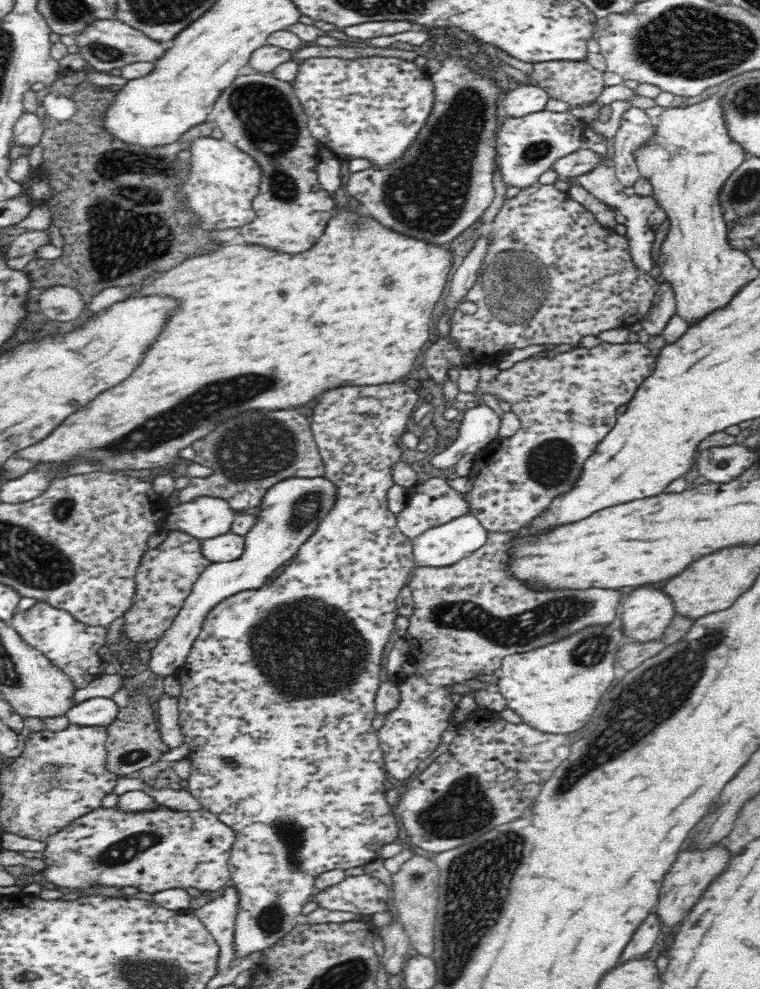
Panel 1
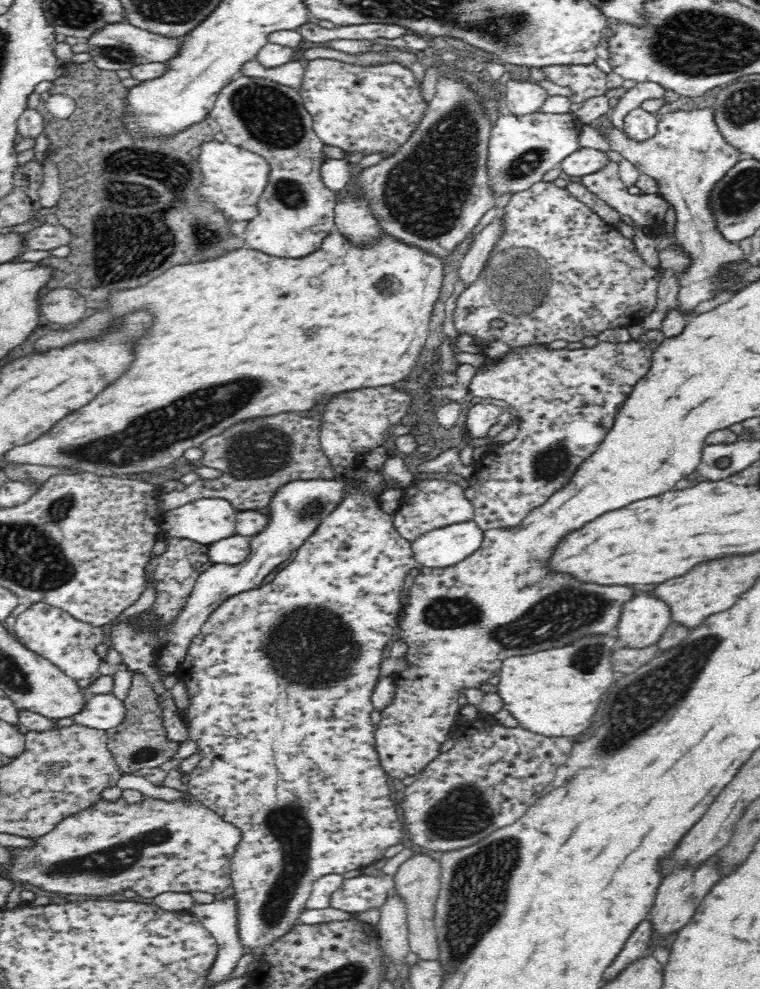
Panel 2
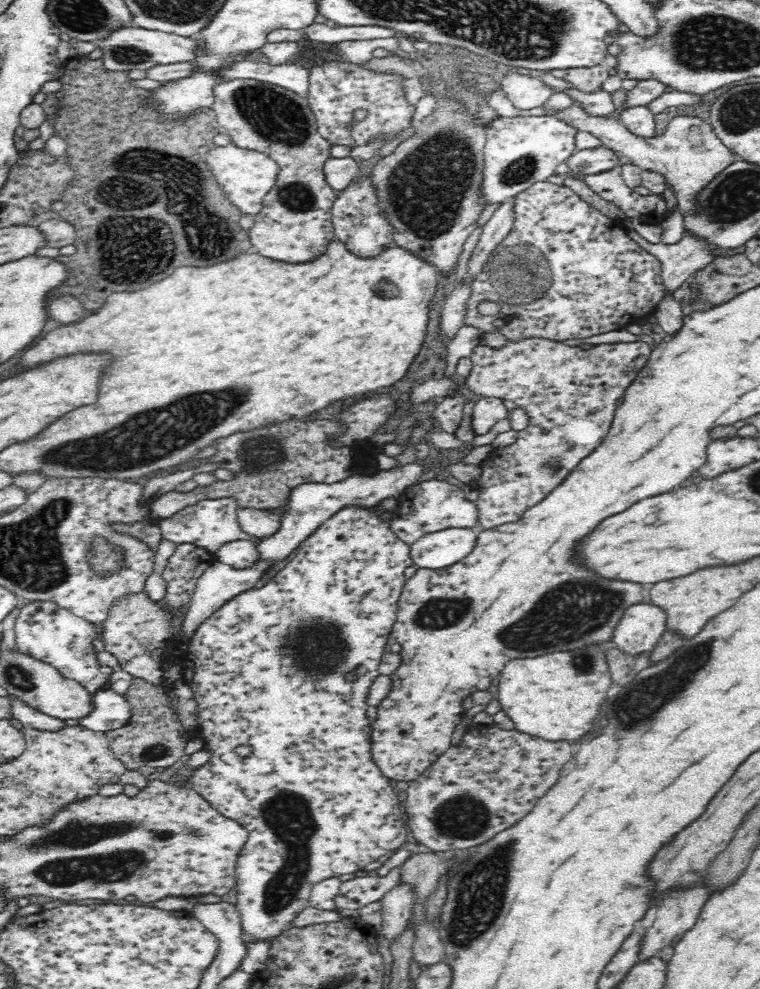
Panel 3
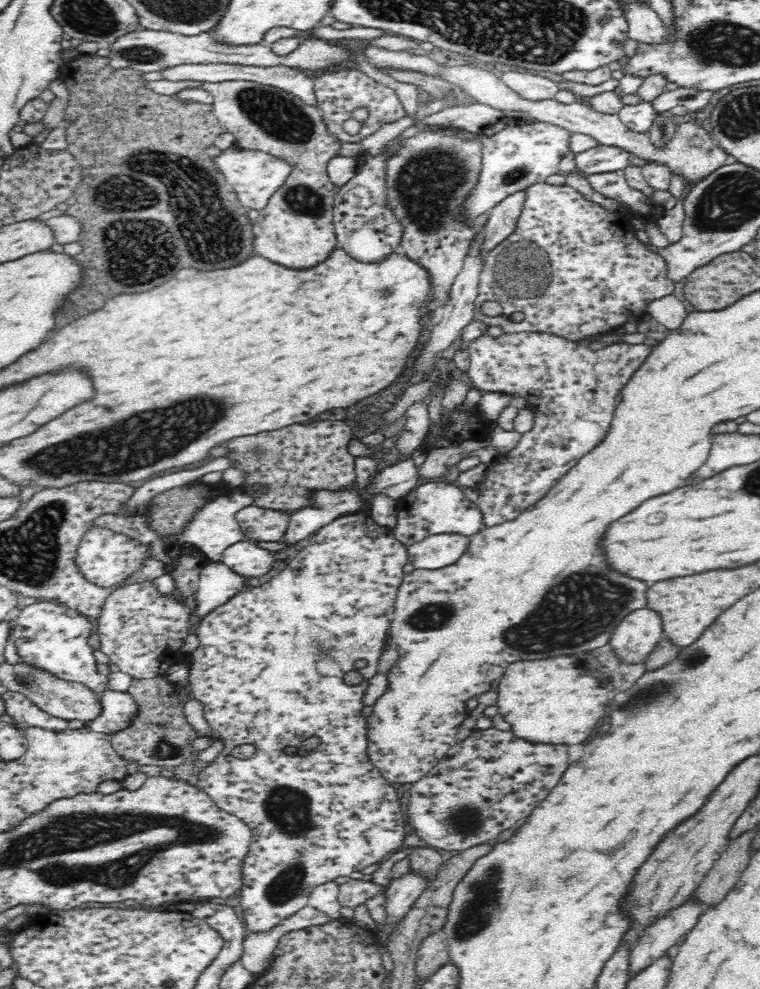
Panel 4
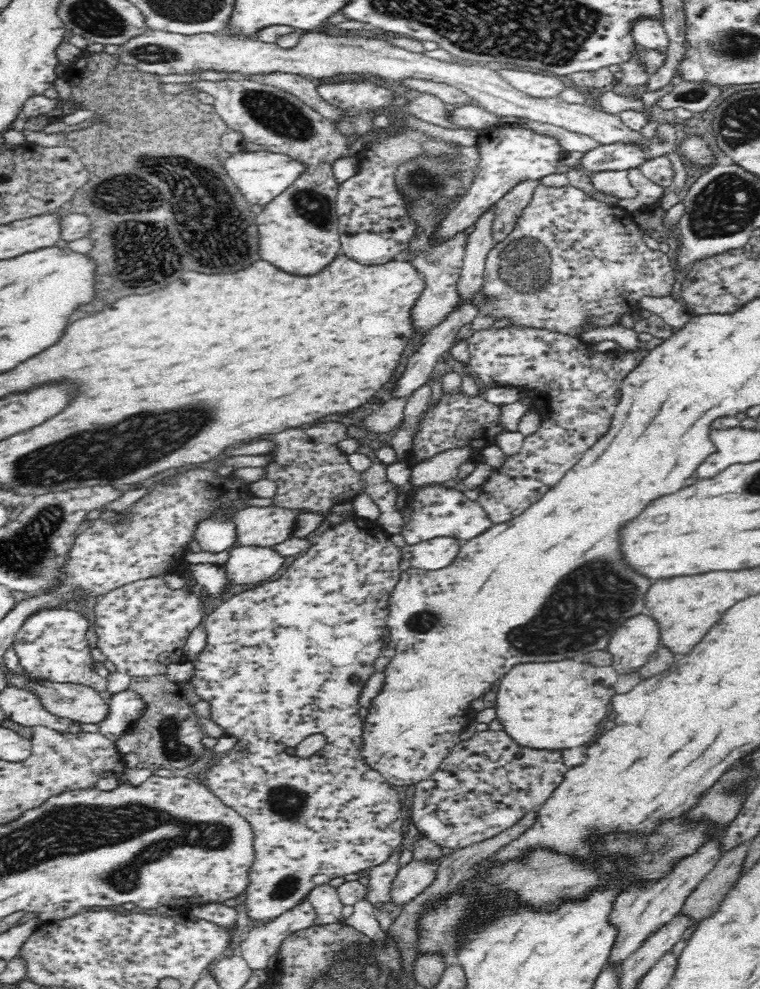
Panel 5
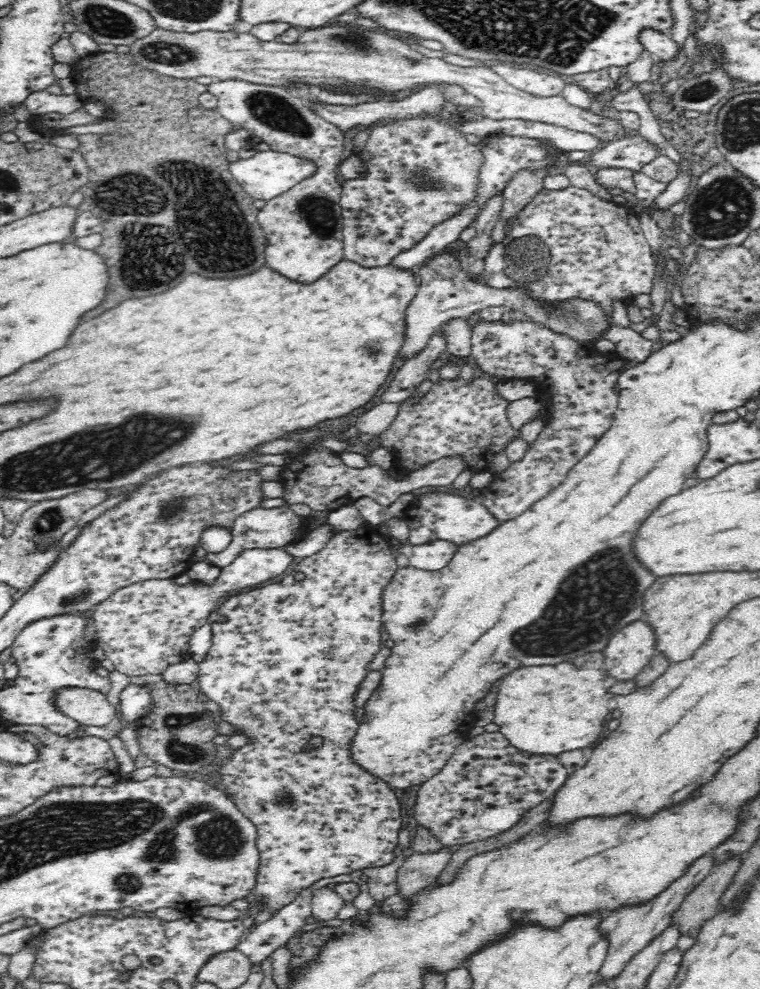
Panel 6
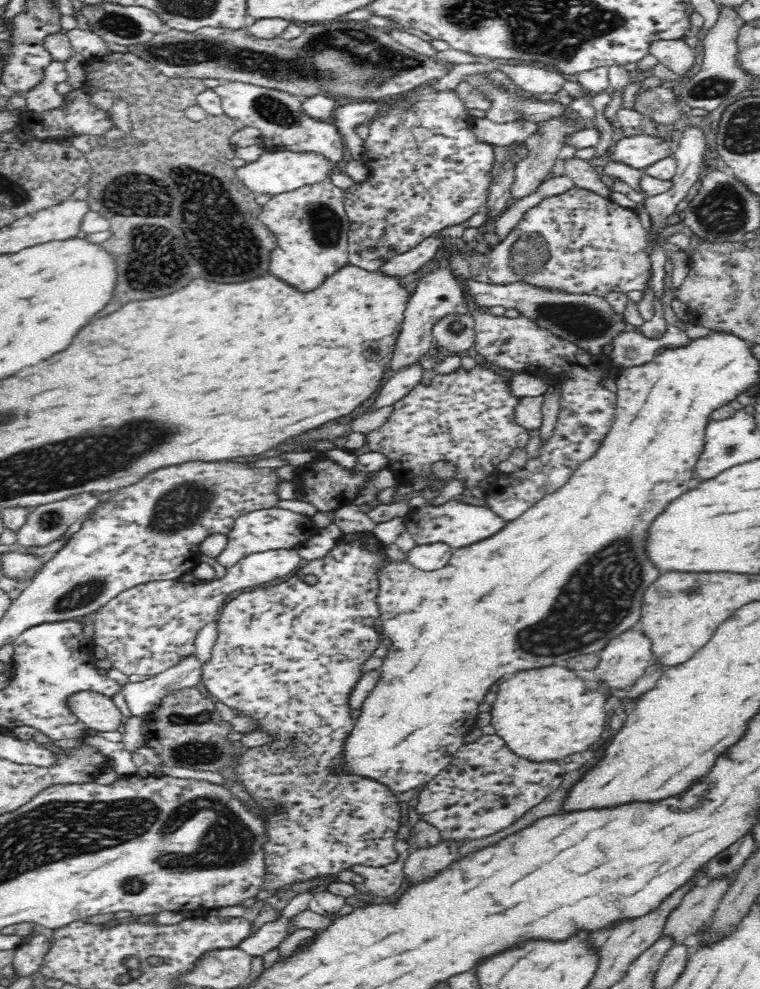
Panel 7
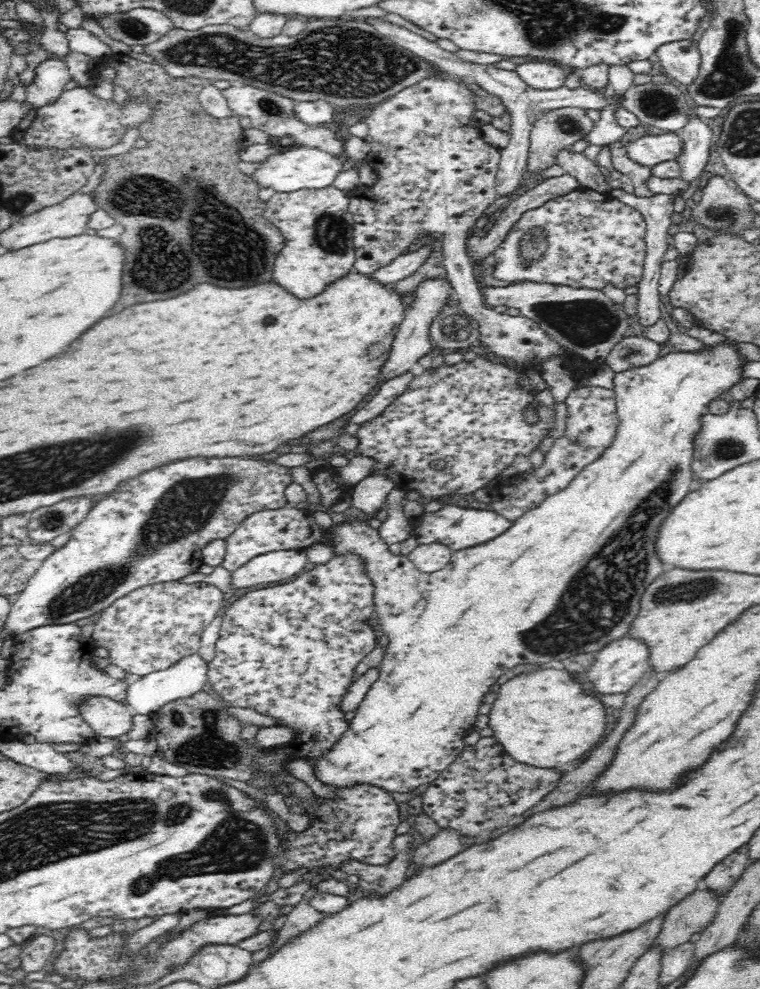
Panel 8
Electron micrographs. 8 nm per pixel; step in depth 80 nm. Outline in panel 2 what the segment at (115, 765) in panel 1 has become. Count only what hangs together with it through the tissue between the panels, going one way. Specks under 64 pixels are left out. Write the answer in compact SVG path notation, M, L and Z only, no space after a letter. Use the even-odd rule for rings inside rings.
M133 674L131 687L123 701L126 703L124 722L107 731L109 752L121 770L130 774L143 768L156 768L170 762L178 754L180 742L168 741L164 726L164 708L160 706L161 697L154 693L154 689L144 676Z

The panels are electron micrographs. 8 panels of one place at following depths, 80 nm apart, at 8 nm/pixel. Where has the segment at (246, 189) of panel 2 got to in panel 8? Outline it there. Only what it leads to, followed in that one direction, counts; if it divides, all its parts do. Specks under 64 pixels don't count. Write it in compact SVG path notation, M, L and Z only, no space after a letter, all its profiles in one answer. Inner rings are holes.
M299 145L284 153L268 156L265 161L253 166L251 176L262 187L274 187L276 192L292 192L300 189L320 190L334 184L336 176L346 167L337 156L319 150L318 147Z

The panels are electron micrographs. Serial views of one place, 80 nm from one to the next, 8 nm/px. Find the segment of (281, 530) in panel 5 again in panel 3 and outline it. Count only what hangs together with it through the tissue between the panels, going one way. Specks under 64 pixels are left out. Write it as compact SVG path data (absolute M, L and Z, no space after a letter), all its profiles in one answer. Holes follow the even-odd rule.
M240 508L237 519L245 533L259 540L278 534L282 528L282 515L266 509Z

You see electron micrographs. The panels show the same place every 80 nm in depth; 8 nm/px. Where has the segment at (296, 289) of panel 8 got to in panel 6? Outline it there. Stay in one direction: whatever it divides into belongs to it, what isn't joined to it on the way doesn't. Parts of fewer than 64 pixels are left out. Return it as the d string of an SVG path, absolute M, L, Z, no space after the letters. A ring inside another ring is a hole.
M214 80L206 88L218 99L216 112L236 128L252 131L254 143L264 142L270 145L270 150L300 155L318 163L318 172L312 178L267 200L257 214L268 237L268 268L298 285L314 285L332 266L345 259L340 206L342 185L336 178L338 166L351 151L349 136L316 114L294 90L242 80Z

